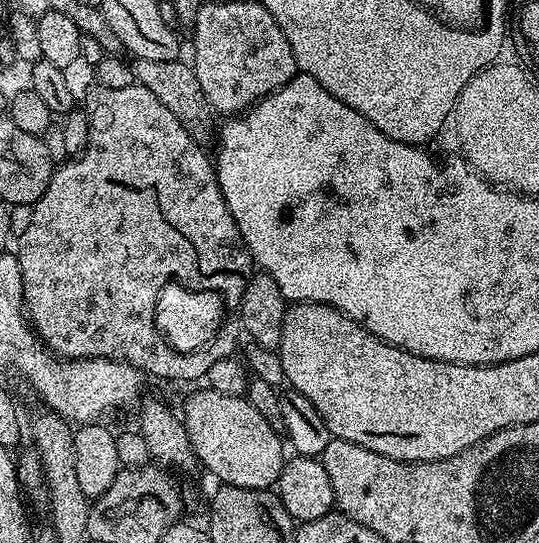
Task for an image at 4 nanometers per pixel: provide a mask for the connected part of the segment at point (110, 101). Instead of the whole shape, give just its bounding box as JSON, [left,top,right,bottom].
[18,82,253,368]

